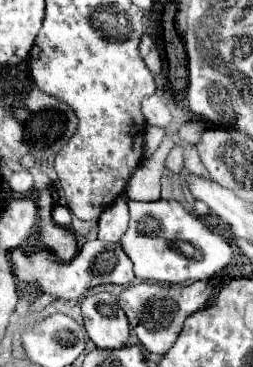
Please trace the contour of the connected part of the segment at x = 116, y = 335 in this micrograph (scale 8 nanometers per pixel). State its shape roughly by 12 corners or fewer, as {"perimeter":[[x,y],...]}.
{"perimeter":[[108,292],[82,300],[96,348],[128,346],[130,324]]}

